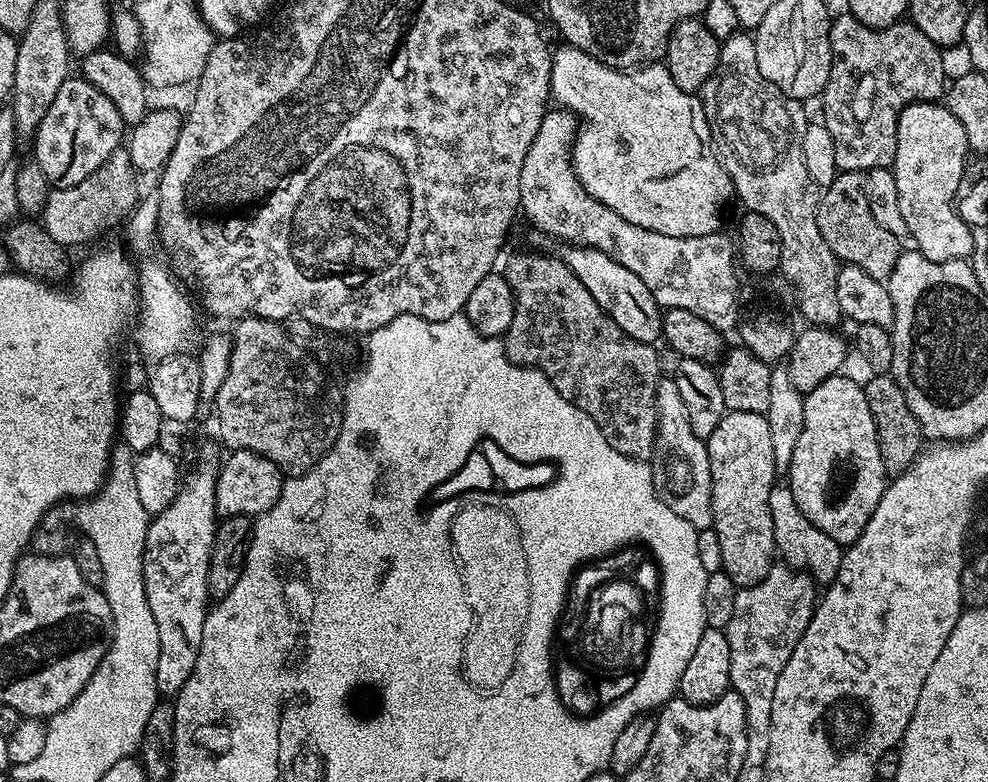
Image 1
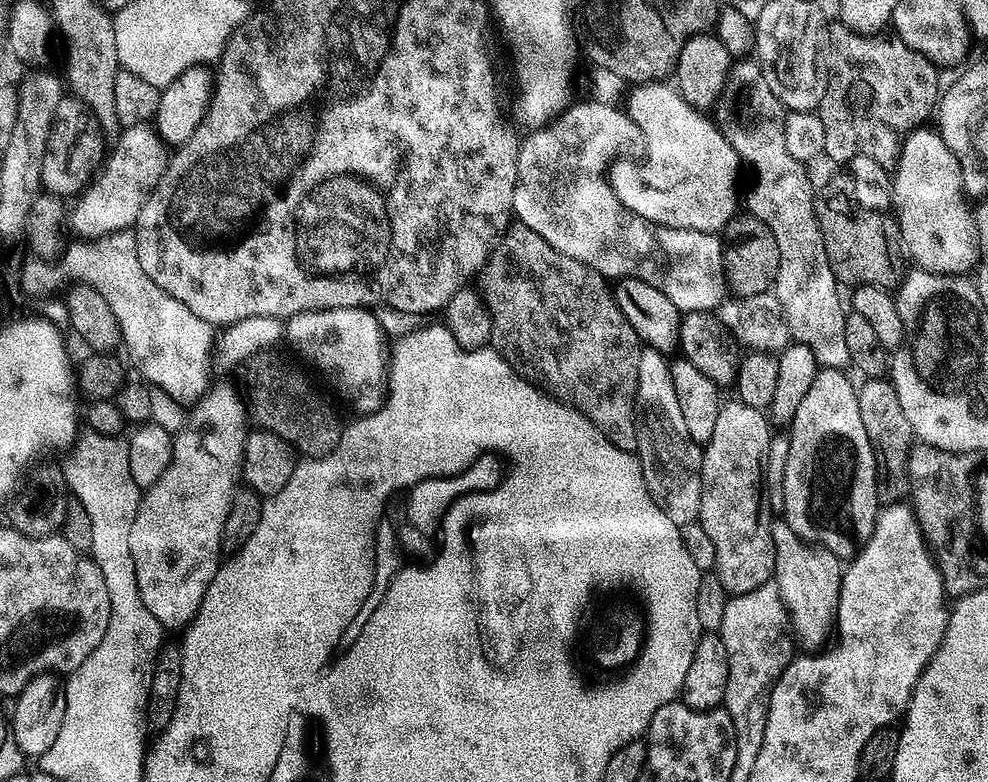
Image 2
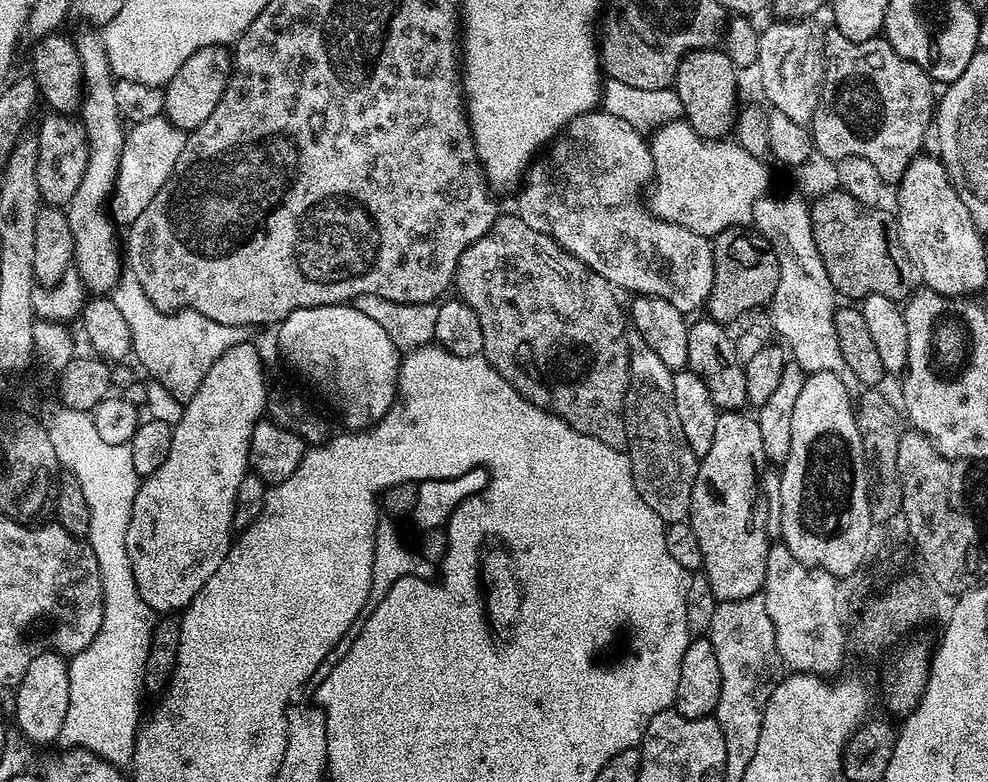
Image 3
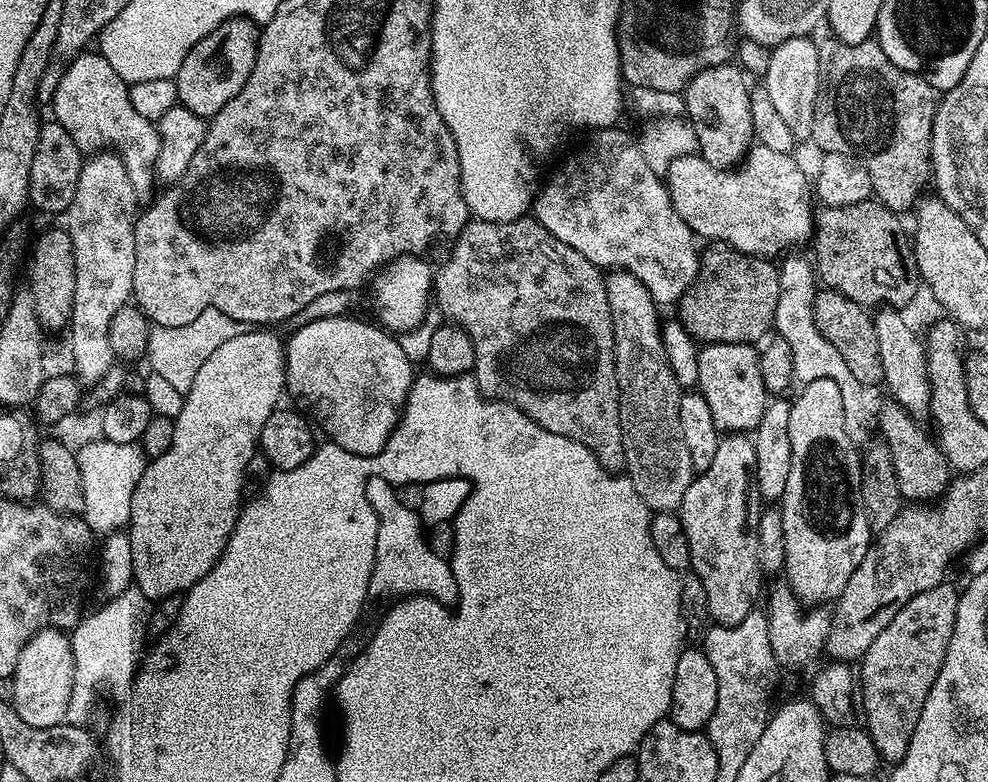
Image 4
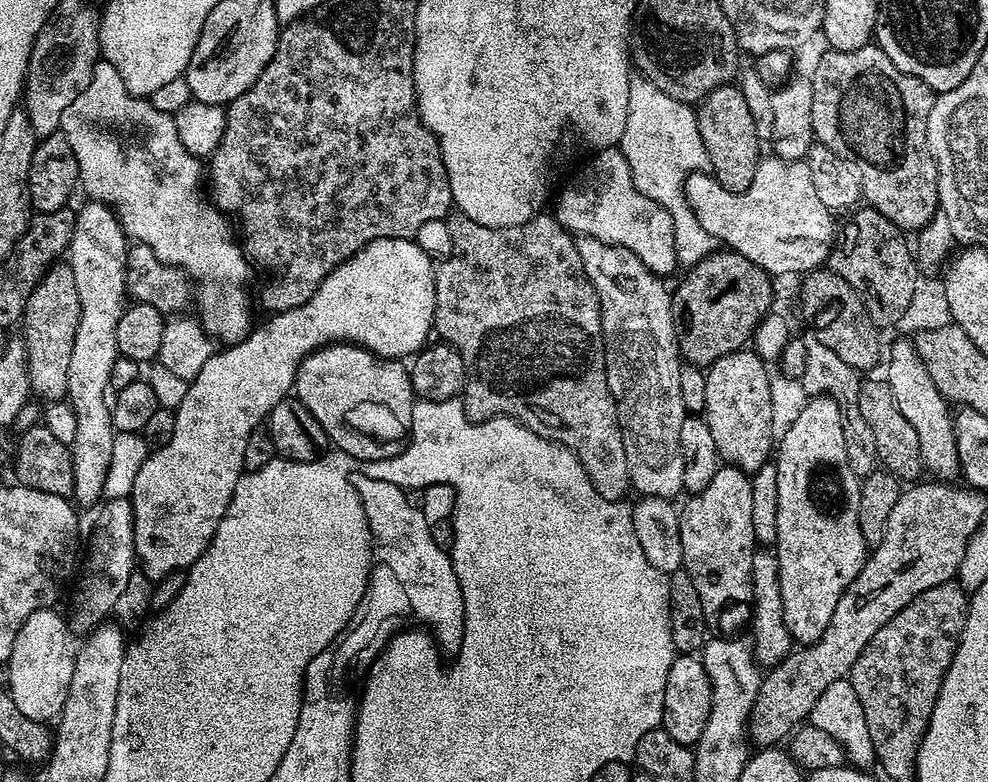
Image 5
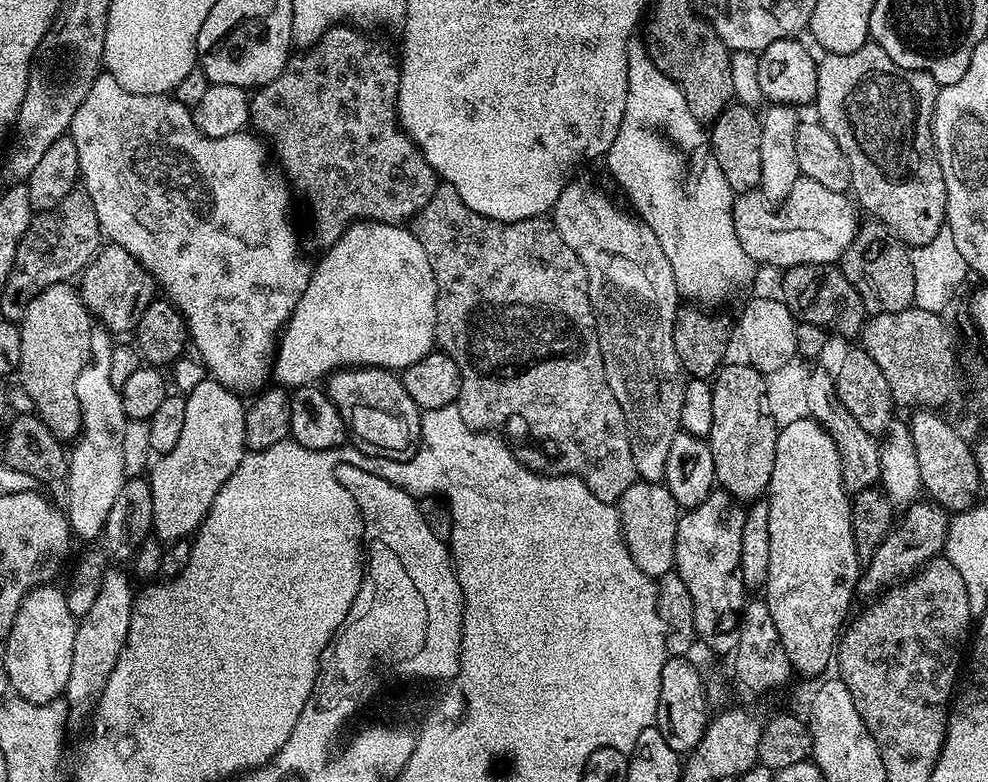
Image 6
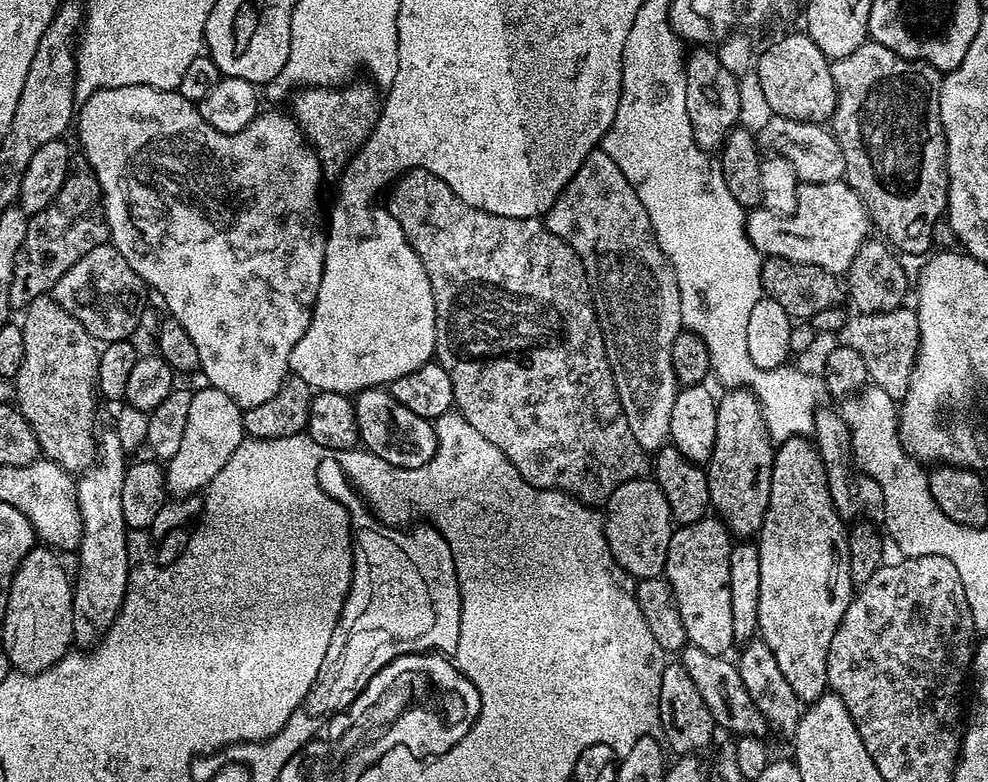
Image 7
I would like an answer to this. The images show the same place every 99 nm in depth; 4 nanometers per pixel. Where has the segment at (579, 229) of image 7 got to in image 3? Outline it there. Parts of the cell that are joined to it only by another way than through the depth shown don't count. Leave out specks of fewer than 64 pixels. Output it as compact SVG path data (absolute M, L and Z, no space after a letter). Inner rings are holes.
M637 334L629 335L630 378L624 399L624 421L628 431L628 460L632 463L632 477L642 502L664 520L665 525L683 524L688 520L692 505L692 491L696 481L698 458L682 434L678 410L674 410L674 382L672 372L654 354L650 346Z

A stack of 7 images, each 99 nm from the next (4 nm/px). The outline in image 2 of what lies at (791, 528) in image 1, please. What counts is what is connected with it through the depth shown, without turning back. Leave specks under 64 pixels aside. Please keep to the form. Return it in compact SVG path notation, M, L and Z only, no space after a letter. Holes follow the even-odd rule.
M782 518L773 519L772 537L776 563L774 583L788 608L791 631L799 643L801 640L808 647L805 649L819 649L825 643L823 640L827 636L829 639L834 632L838 598L844 577L841 557L818 544L803 540Z

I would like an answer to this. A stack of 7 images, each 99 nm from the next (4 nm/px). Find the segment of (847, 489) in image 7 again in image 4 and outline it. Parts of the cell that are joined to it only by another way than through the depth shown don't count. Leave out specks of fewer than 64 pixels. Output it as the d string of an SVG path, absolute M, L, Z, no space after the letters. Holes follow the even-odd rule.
M788 254L779 261L780 289L778 290L778 310L776 311L775 331L789 343L793 355L793 374L801 385L814 382L818 378L830 378L838 390L842 390L842 410L846 414L846 434L850 434L850 442L857 446L869 443L868 435L874 432L873 417L868 417L868 396L865 385L854 378L854 373L846 367L842 354L822 338L814 320L814 302L818 291L818 273L813 261L800 254Z

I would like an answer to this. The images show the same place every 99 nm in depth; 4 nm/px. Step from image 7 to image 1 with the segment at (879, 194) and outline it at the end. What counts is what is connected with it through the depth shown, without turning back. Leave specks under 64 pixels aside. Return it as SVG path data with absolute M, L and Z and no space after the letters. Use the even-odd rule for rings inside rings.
M851 14L832 16L830 50L832 65L830 78L822 93L824 116L822 122L834 138L834 162L840 172L867 173L872 168L891 169L896 157L896 127L900 111L907 104L936 102L945 95L946 79L942 70L942 49L918 26L911 22L891 24L885 28L868 28Z

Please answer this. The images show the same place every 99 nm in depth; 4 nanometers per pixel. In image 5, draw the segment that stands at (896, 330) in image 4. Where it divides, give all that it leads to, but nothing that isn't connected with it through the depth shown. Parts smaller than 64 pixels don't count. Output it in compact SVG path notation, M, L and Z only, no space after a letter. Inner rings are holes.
M896 340L886 348L886 364L888 360L888 382L891 393L906 418L914 426L918 434L918 445L921 451L921 462L929 472L932 471L937 481L952 482L960 476L960 459L958 458L958 442L952 425L953 409L949 401L934 386L934 378L930 378L928 367L924 359L919 356L915 343L909 340Z

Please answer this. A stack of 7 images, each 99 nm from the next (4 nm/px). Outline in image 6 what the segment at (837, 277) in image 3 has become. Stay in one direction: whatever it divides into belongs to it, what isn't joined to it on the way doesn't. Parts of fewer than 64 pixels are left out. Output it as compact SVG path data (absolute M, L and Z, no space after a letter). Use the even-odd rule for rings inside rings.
M869 219L857 227L850 246L838 261L840 271L846 274L850 286L858 290L865 313L894 312L913 306L914 270L911 269L909 249L880 221Z

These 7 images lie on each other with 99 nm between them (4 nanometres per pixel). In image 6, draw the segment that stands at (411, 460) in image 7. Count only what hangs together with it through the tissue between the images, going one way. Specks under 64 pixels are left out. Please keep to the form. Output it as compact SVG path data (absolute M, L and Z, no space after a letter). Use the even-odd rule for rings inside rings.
M386 368L340 369L327 379L326 391L348 425L349 437L363 455L408 460L416 453L422 413L406 393L403 379L397 373Z

